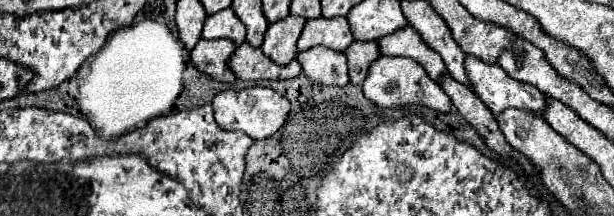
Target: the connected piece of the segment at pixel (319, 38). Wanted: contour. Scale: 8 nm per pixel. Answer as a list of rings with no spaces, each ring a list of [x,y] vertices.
[[[344,16],[306,20],[298,40],[298,44],[326,46],[330,50],[340,50],[340,52],[344,52],[352,42],[354,42],[354,36]]]

